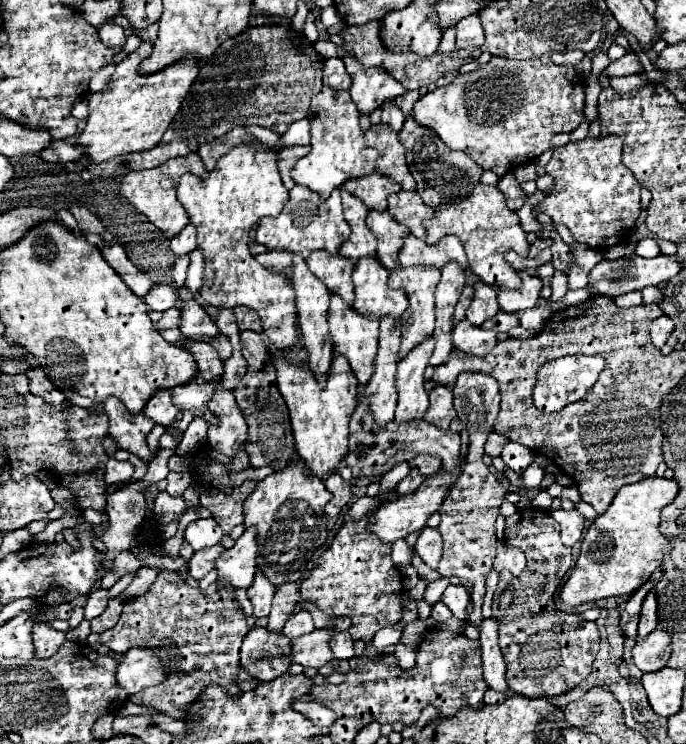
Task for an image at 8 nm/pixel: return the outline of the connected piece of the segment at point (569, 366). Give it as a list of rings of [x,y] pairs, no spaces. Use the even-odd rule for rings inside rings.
[[[566,355],[566,357],[558,357],[554,361],[544,363],[538,369],[536,385],[532,389],[534,407],[538,405],[540,411],[560,411],[568,403],[580,401],[588,393],[588,389],[596,383],[602,369],[604,369],[604,359],[594,357],[594,355],[592,357],[590,355]]]

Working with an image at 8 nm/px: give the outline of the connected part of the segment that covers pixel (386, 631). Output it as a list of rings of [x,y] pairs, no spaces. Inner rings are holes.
[[[388,625],[388,627],[384,627],[384,629],[380,629],[380,631],[376,633],[376,637],[370,641],[370,645],[372,645],[376,651],[384,653],[390,645],[396,645],[396,643],[400,641],[400,635],[402,635],[402,625],[400,625],[400,627]]]

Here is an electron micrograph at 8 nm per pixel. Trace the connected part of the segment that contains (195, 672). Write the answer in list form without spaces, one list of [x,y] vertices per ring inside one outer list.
[[[160,569],[158,579],[150,587],[148,593],[140,597],[130,597],[124,601],[124,611],[118,619],[118,623],[112,629],[106,629],[100,633],[100,645],[106,645],[114,653],[124,654],[133,647],[150,647],[158,659],[164,659],[164,671],[166,671],[166,681],[160,683],[158,687],[144,689],[142,693],[130,695],[128,701],[132,703],[142,703],[142,705],[154,705],[156,709],[162,709],[166,715],[174,719],[182,719],[182,709],[194,701],[202,689],[208,683],[218,683],[224,689],[230,691],[240,691],[236,685],[236,671],[238,671],[238,661],[240,661],[240,645],[244,635],[250,631],[246,625],[244,613],[240,605],[234,599],[234,589],[232,587],[218,587],[218,583],[212,583],[208,589],[192,589],[180,575],[180,571],[168,571]]]

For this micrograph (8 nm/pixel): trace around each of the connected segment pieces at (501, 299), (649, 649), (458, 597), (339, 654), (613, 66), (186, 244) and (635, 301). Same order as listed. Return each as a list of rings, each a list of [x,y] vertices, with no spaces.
[[[518,273],[522,279],[522,287],[518,289],[498,289],[498,305],[502,311],[524,311],[536,305],[542,289],[542,281],[538,277],[532,277],[528,273]]]
[[[654,629],[646,639],[634,645],[632,659],[644,673],[658,671],[670,657],[670,635],[664,629]]]
[[[448,585],[444,595],[442,595],[442,603],[454,613],[454,617],[464,619],[466,617],[466,605],[470,601],[470,593],[462,587],[462,585]]]
[[[338,631],[334,633],[334,637],[330,639],[330,647],[336,659],[352,659],[354,657],[354,641],[350,637],[348,631]]]
[[[626,53],[624,57],[610,61],[610,65],[602,71],[602,75],[608,77],[624,77],[624,75],[632,75],[632,73],[640,73],[642,65],[638,61],[638,57],[634,53]]]
[[[188,223],[178,235],[170,239],[170,247],[176,255],[186,255],[196,247],[196,229],[192,223]]]
[[[630,291],[630,293],[626,293],[626,295],[616,297],[614,301],[616,301],[620,307],[634,307],[634,305],[640,305],[640,303],[642,303],[642,295],[640,295],[640,291]]]

